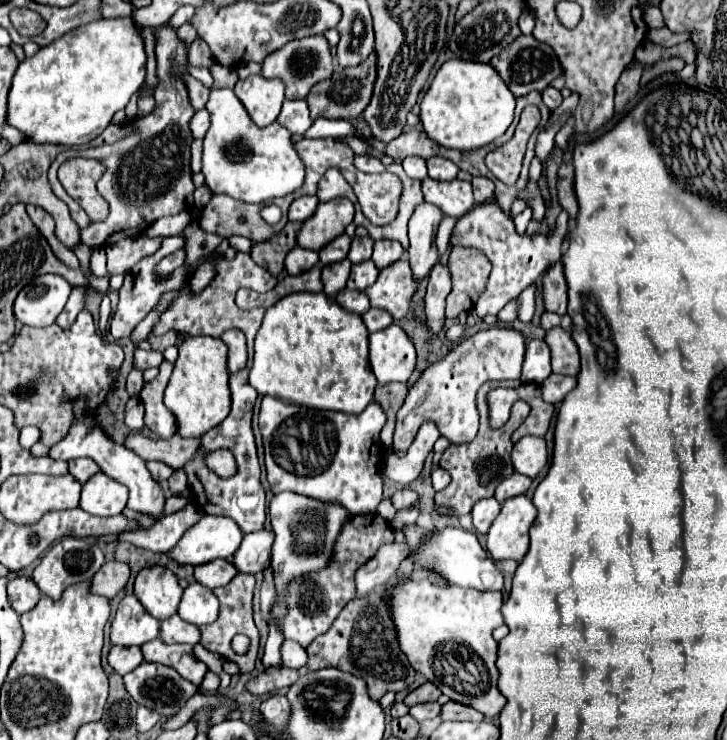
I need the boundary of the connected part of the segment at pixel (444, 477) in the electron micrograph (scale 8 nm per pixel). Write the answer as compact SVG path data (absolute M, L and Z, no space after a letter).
M435 468L433 474L431 474L431 478L433 478L433 488L435 490L443 490L451 482L451 476L443 468Z

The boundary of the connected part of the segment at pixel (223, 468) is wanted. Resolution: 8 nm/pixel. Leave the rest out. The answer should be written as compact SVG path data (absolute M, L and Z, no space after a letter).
M215 450L207 456L207 466L221 478L229 478L235 474L235 460L229 450Z

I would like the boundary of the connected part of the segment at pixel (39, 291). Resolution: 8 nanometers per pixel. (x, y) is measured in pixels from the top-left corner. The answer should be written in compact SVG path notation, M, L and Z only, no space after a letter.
M57 274L39 276L19 292L15 318L25 326L51 326L61 314L69 294L71 284L65 278Z

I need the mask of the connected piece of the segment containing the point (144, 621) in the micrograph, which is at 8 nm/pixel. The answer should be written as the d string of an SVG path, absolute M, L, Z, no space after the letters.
M129 594L119 606L111 624L111 642L119 646L141 646L159 636L159 620L155 620L139 600Z

